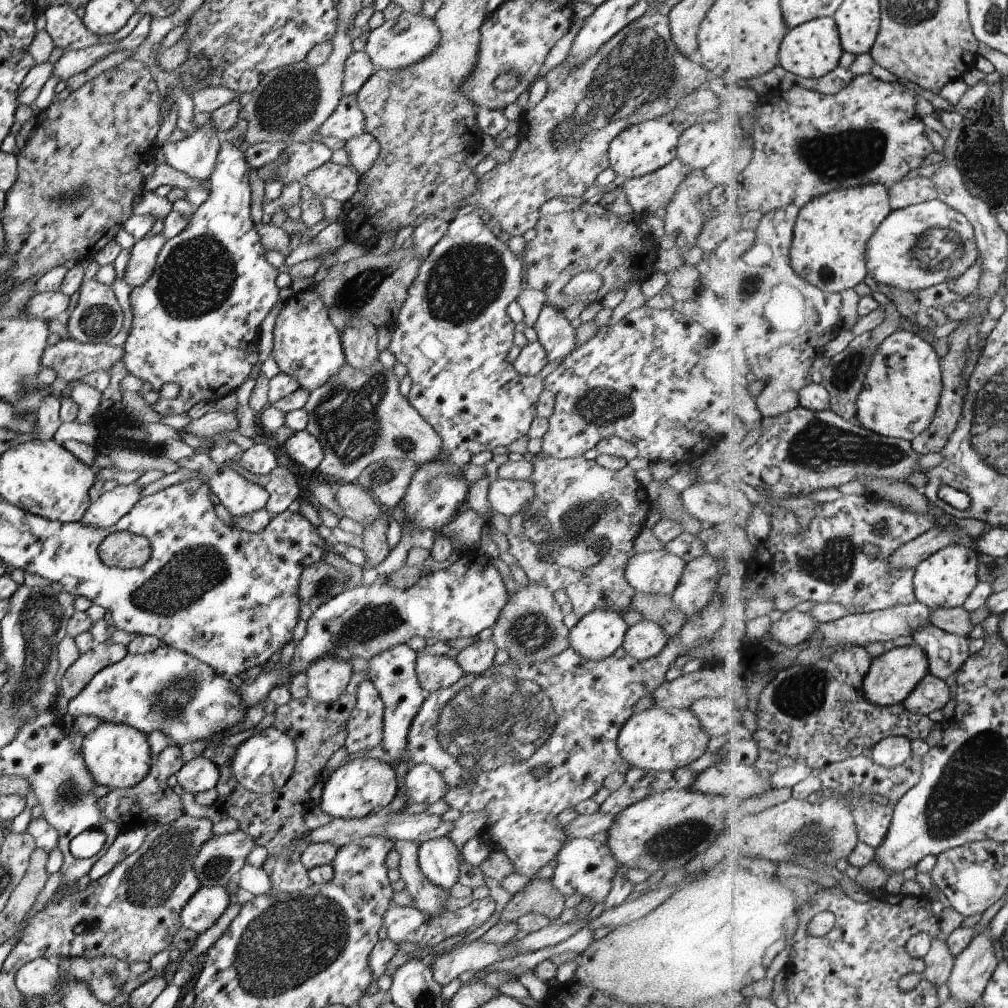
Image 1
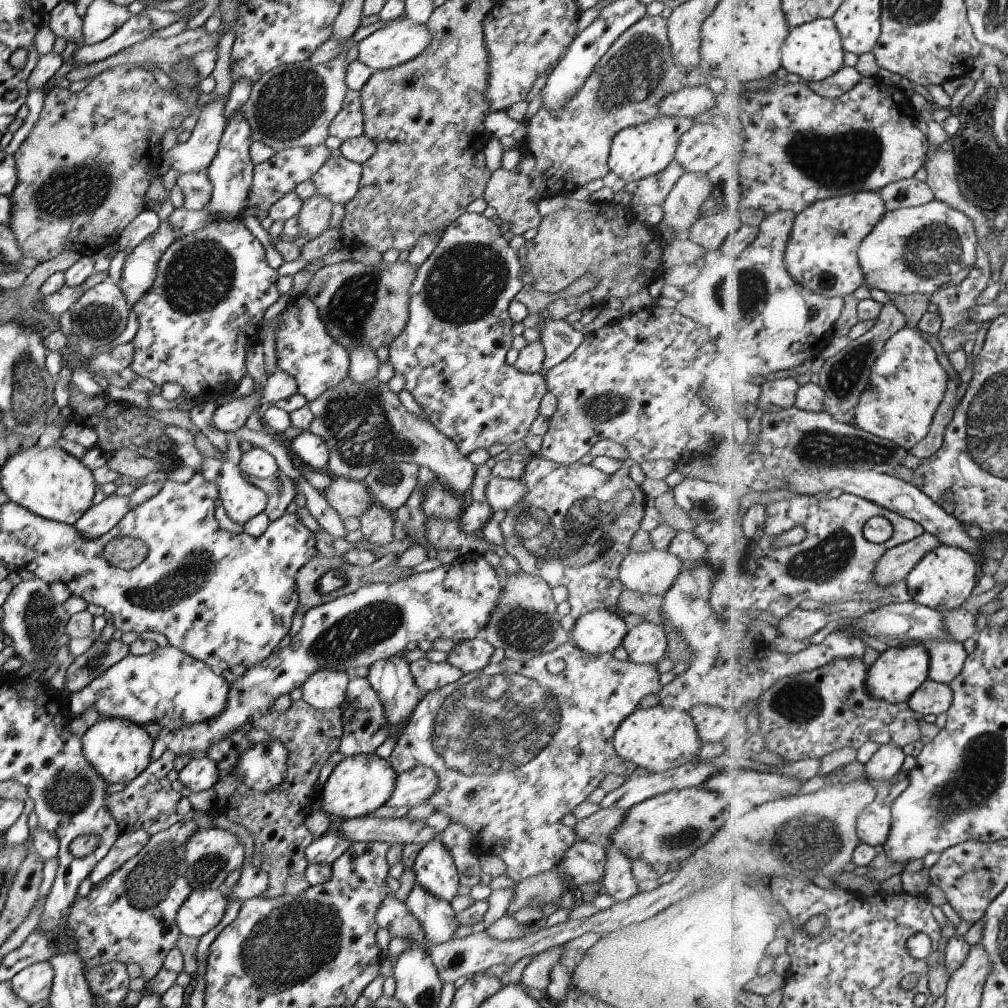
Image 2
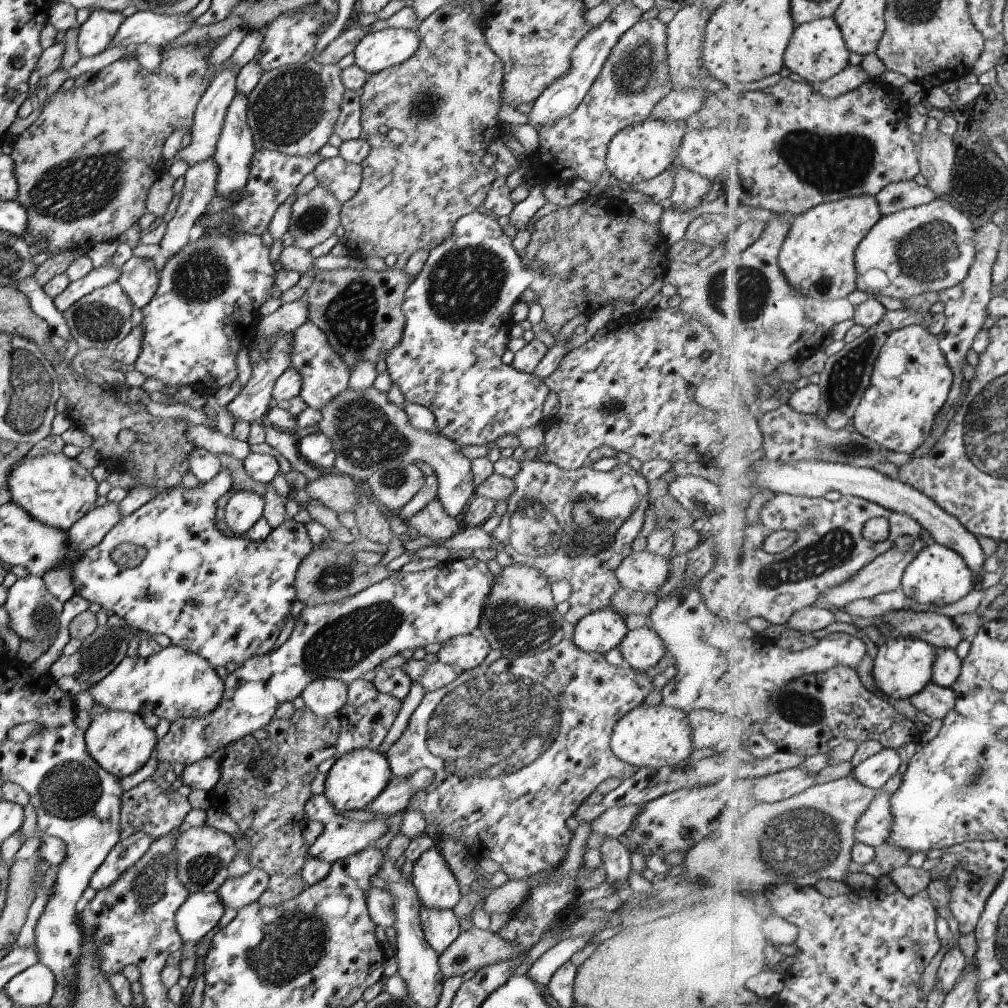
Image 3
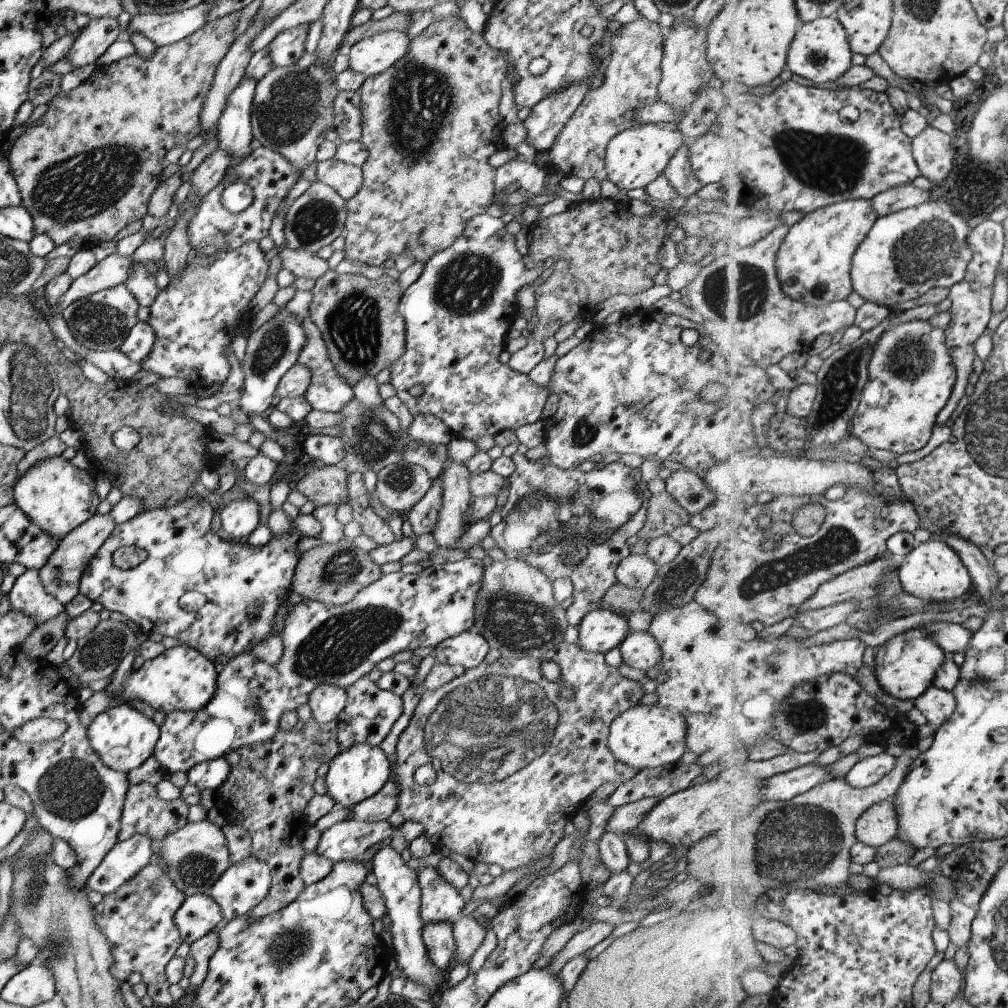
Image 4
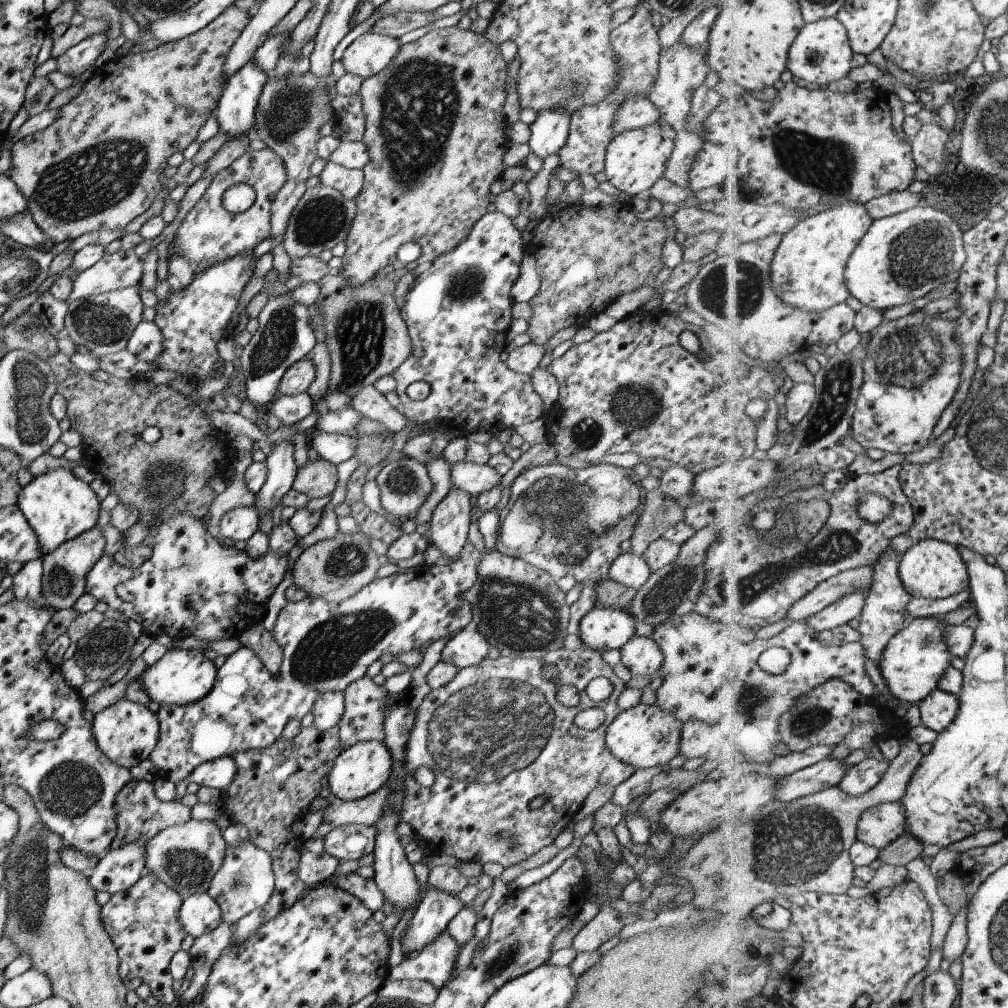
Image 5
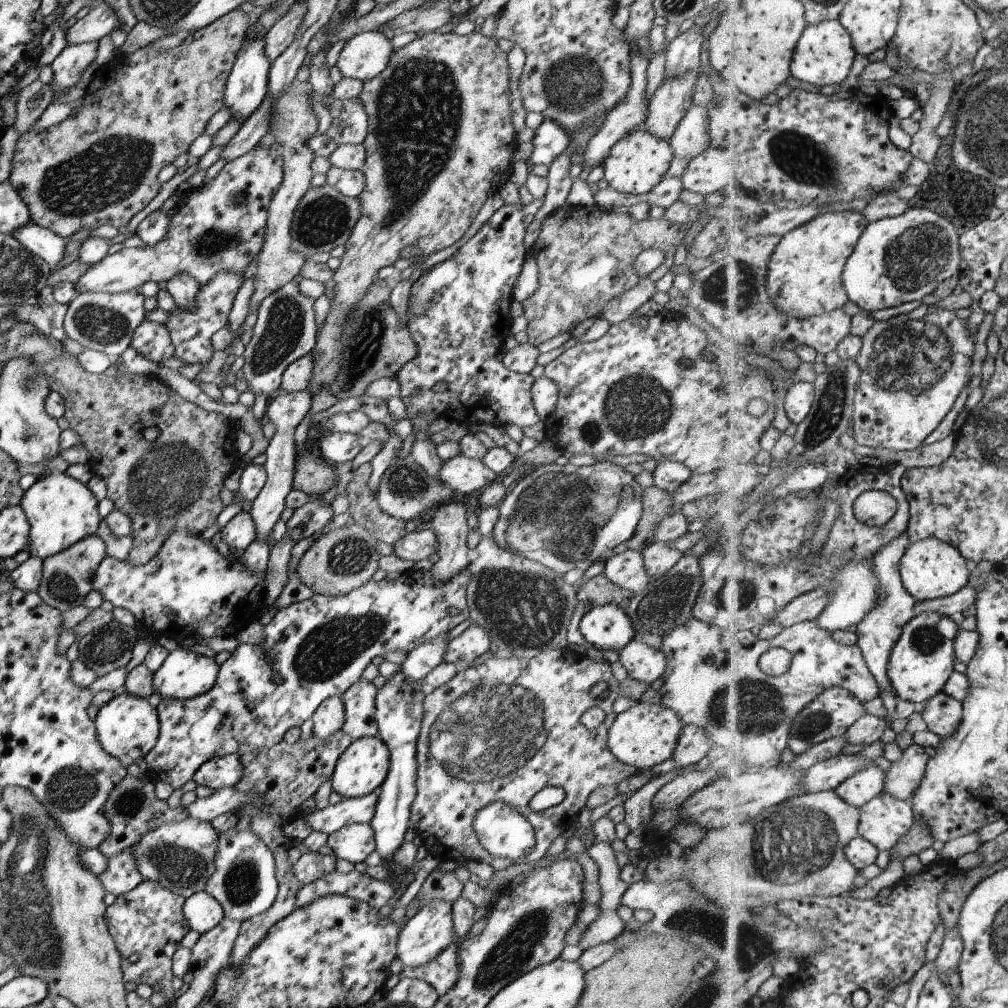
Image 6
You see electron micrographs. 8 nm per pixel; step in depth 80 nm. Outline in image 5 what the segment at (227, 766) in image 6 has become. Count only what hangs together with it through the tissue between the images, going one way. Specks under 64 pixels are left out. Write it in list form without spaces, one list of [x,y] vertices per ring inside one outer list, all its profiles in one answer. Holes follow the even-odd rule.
[[[222,756],[206,763],[198,764],[187,776],[187,780],[197,786],[209,786],[223,792],[234,777],[236,768],[234,760]]]

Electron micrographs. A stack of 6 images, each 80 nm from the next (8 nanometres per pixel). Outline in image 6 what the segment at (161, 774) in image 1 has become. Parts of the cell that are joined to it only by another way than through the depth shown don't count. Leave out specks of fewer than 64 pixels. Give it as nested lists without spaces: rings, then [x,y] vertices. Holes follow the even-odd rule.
[[[125,775],[111,789],[104,804],[104,813],[111,825],[108,837],[98,846],[98,851],[106,858],[119,851],[125,851],[147,831],[161,826],[169,821],[181,821],[188,817],[185,807],[171,809],[165,800],[157,799],[153,792],[154,781],[149,777],[140,779]]]

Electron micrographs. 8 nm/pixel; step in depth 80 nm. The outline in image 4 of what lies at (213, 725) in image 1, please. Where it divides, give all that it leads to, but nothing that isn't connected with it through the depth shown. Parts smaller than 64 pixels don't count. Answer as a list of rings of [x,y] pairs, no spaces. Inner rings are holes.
[[[140,645],[123,656],[123,660],[114,668],[108,676],[109,683],[103,690],[107,694],[114,694],[114,702],[110,704],[120,705],[121,703],[139,700],[151,706],[159,712],[172,713],[175,711],[195,712],[203,708],[216,691],[217,673],[213,669],[214,663],[197,650],[185,645],[173,646],[165,649],[151,660],[144,660],[143,664],[133,670],[132,662],[138,653]]]

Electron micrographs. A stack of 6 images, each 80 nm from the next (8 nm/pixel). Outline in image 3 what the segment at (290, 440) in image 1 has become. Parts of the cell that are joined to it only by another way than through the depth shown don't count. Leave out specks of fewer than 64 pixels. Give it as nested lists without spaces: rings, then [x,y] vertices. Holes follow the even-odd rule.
[[[321,433],[306,434],[296,441],[300,458],[320,471],[331,470],[334,461],[331,441]]]

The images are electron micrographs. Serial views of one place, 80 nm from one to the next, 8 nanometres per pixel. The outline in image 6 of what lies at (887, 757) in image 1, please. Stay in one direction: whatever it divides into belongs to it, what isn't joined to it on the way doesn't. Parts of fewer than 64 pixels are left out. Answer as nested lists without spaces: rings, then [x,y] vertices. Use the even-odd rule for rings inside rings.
[[[874,763],[862,768],[856,775],[845,780],[836,791],[851,804],[861,808],[877,795],[885,786],[886,773]]]

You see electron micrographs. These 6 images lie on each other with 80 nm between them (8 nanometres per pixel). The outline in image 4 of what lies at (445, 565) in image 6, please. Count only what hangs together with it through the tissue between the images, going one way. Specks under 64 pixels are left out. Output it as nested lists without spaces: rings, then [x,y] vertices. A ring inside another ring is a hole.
[[[447,454],[447,459],[442,466],[442,477],[440,478],[442,486],[441,508],[437,515],[436,527],[431,533],[439,546],[456,548],[456,542],[463,534],[463,526],[465,526],[463,520],[465,520],[467,508],[469,508],[469,498],[471,498],[468,487],[469,477],[470,474],[466,466],[462,462],[449,459],[449,454]]]

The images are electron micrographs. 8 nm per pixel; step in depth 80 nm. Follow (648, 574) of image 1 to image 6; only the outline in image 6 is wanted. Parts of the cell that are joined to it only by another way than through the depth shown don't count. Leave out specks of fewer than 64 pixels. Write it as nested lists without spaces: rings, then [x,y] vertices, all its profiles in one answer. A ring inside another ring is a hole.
[[[633,549],[611,554],[605,560],[602,573],[613,584],[632,594],[641,592],[650,581],[644,569],[642,553]]]

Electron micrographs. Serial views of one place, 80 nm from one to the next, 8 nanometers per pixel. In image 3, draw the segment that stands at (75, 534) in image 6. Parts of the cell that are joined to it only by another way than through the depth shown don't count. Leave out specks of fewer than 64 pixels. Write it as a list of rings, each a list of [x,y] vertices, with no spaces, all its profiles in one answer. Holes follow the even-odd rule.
[[[61,451],[48,452],[35,457],[21,457],[17,459],[7,472],[6,485],[10,494],[10,501],[22,508],[31,518],[64,531],[69,530],[86,512],[92,510],[95,504],[96,482],[87,470],[79,465],[75,459],[67,458]]]

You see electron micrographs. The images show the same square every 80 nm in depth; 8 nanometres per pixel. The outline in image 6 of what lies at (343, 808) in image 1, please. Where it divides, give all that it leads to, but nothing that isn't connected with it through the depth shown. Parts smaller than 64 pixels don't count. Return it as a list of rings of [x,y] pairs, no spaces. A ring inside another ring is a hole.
[[[361,737],[353,740],[335,761],[332,775],[330,776],[331,788],[337,792],[341,799],[362,797],[373,790],[385,780],[389,766],[389,749],[378,737]]]

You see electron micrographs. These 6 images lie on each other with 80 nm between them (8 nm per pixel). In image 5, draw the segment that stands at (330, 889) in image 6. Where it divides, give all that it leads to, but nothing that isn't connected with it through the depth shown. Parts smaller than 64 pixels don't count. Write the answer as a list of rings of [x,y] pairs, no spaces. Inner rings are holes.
[[[356,873],[346,876],[331,876],[330,883],[358,898],[373,914],[383,906],[384,896],[378,891],[372,879],[365,879]]]

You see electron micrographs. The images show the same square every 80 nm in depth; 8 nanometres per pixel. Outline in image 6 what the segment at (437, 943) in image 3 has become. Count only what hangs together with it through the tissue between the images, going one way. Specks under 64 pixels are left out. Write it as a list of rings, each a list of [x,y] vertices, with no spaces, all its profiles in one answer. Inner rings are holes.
[[[450,942],[435,958],[416,967],[402,965],[397,975],[399,979],[417,978],[427,981],[440,997],[445,994],[458,977],[458,942]]]

